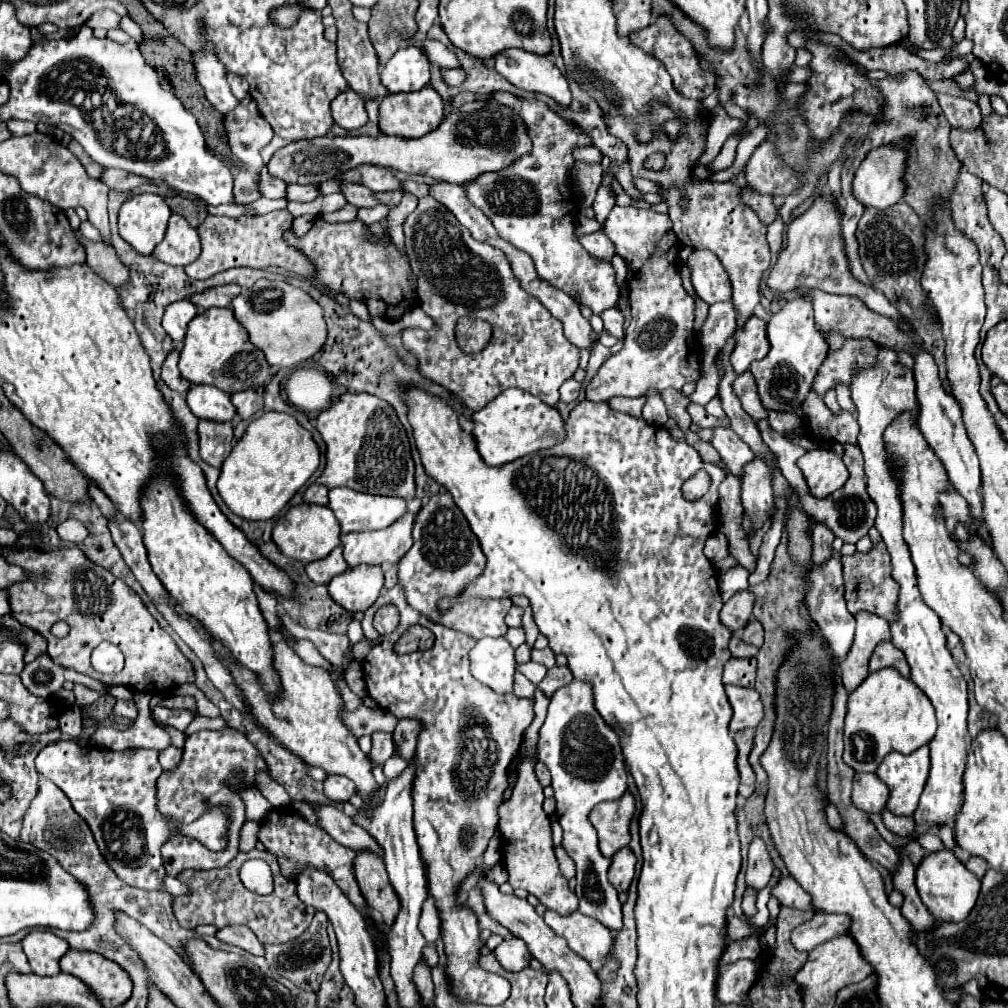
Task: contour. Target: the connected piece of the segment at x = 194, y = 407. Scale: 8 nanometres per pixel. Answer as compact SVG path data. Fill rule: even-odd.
M193 384L185 394L185 400L197 418L213 422L227 422L235 418L235 406L231 404L229 394L223 394L223 390L215 390L215 386Z

